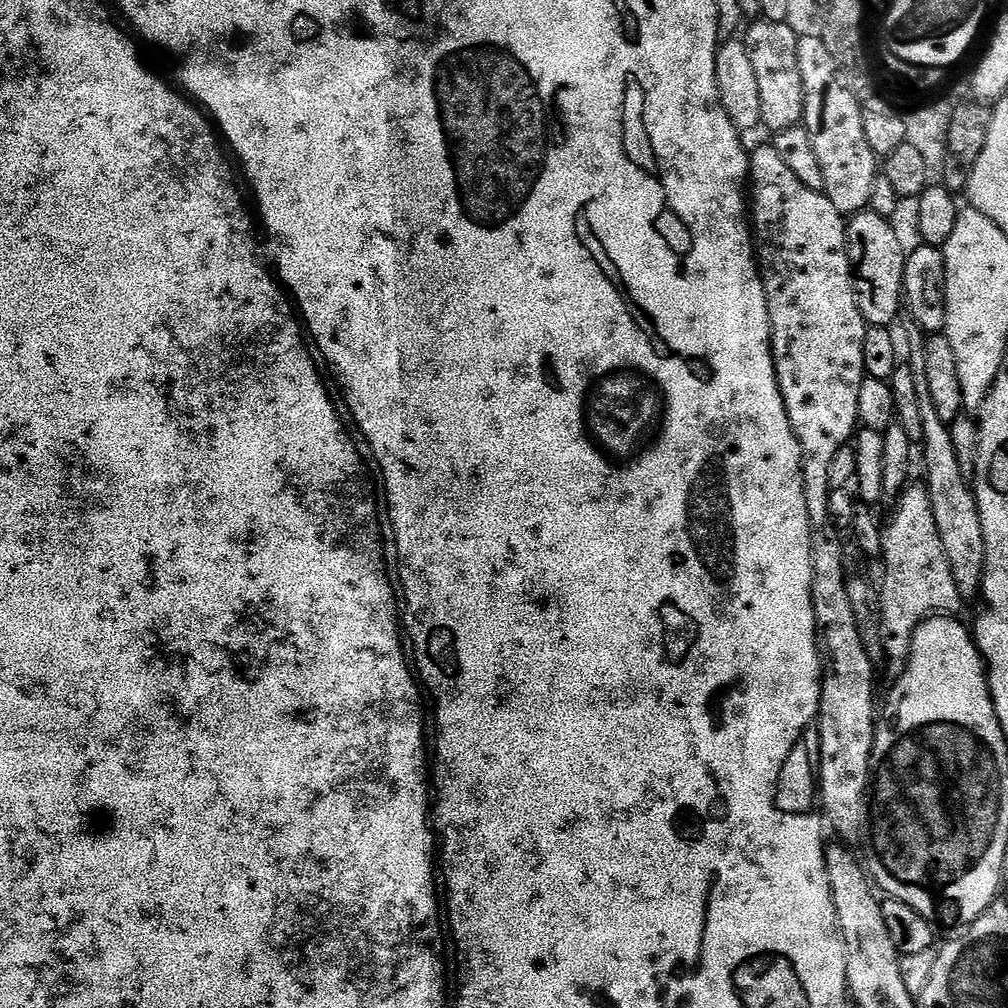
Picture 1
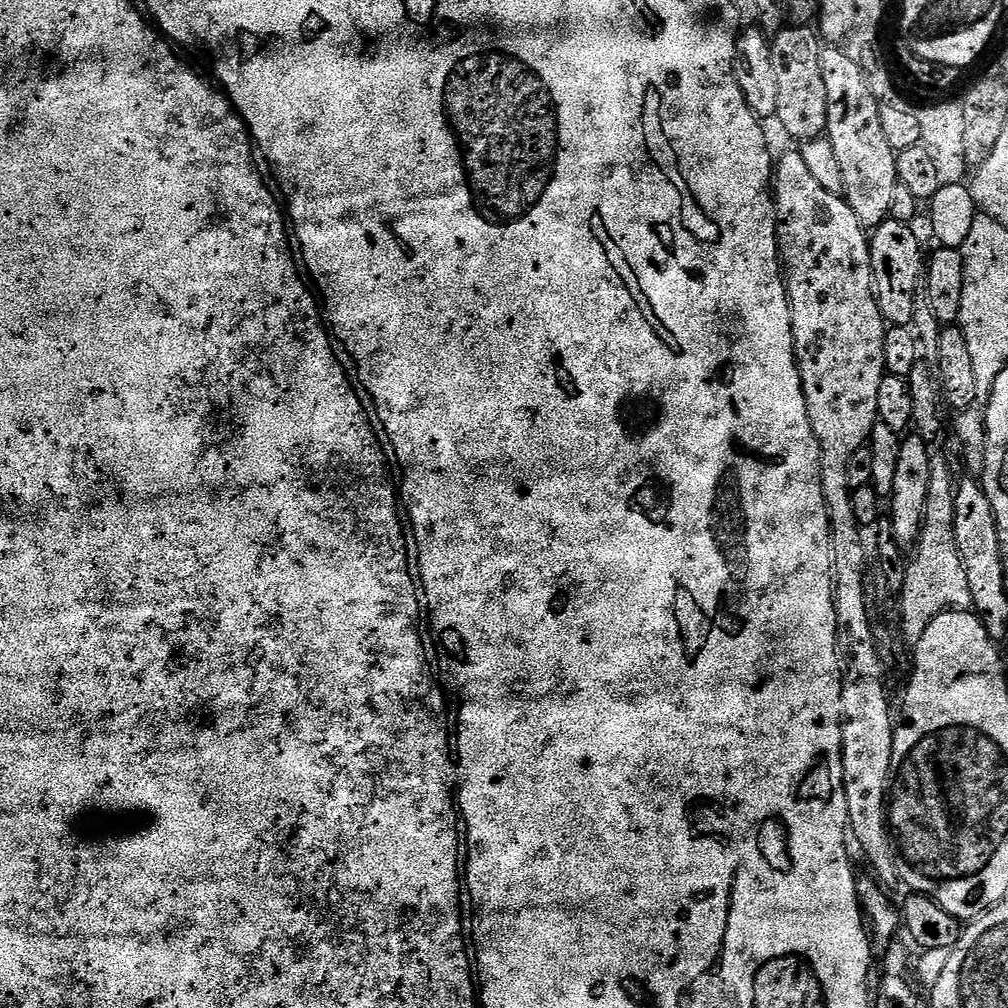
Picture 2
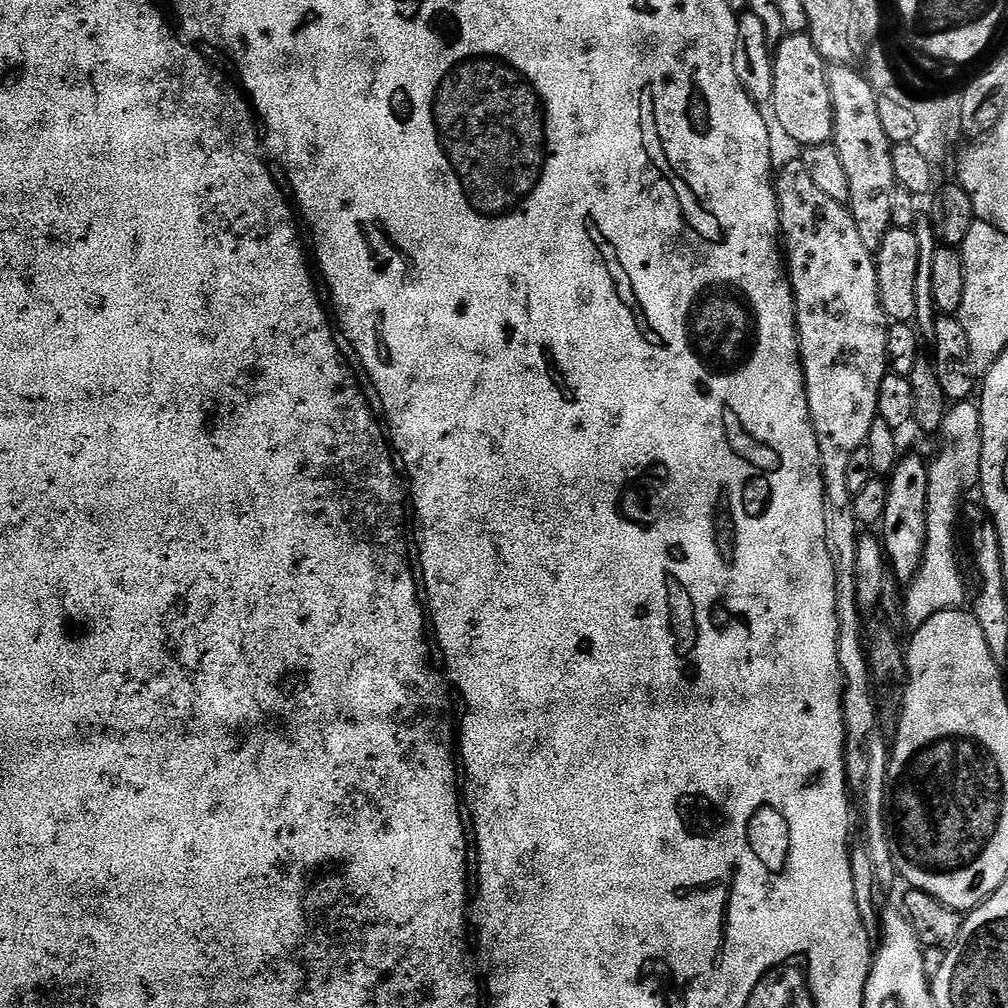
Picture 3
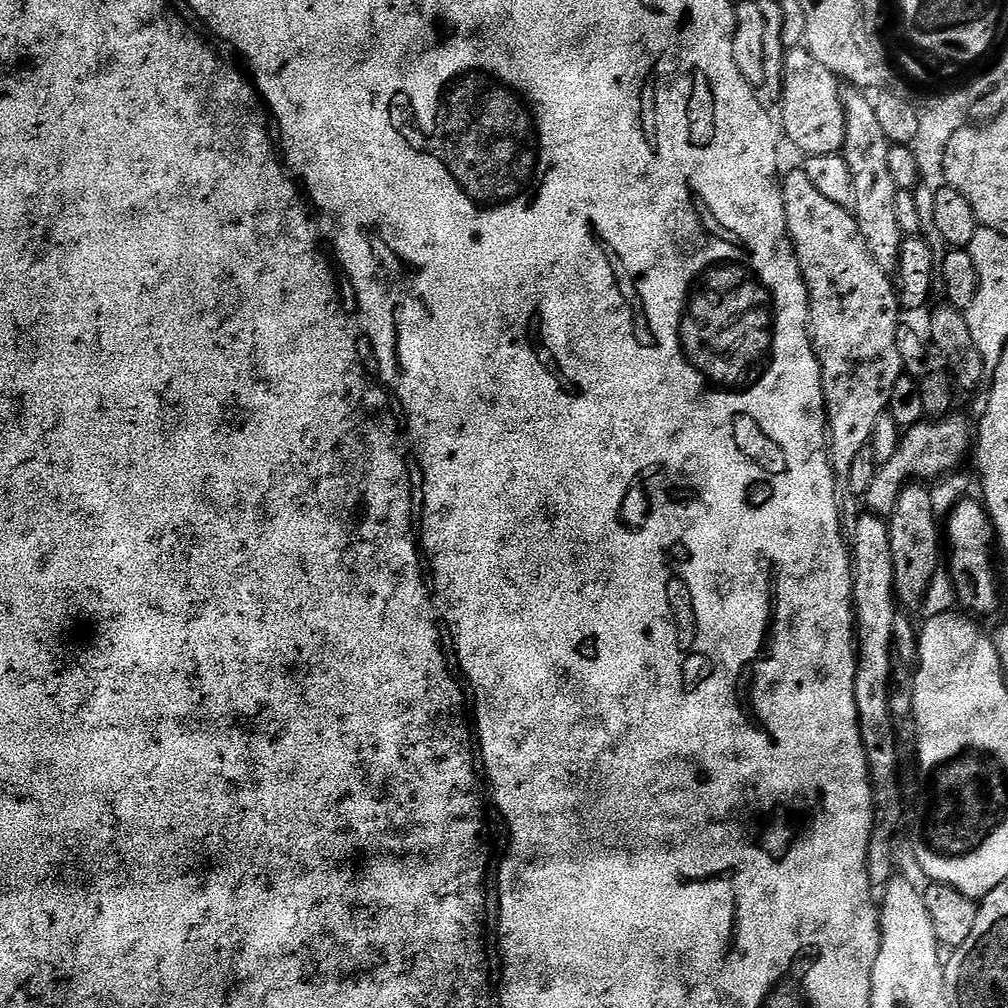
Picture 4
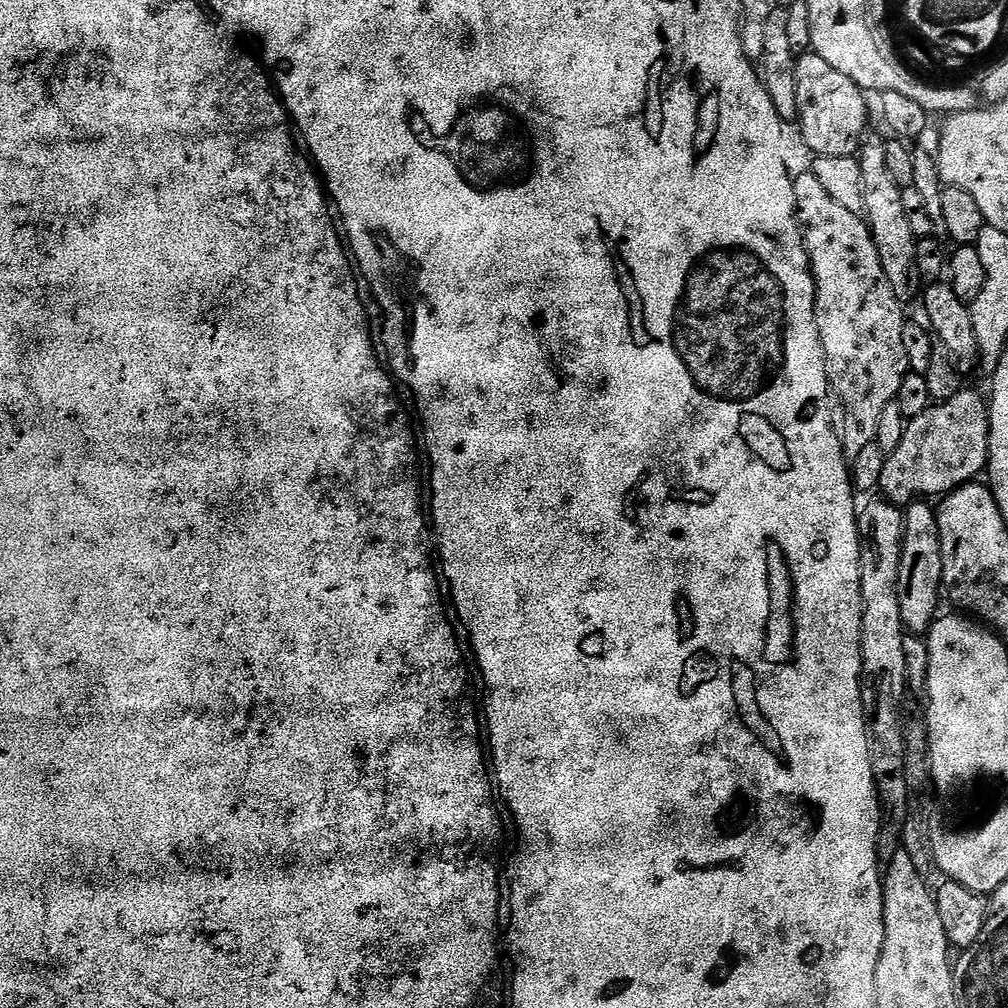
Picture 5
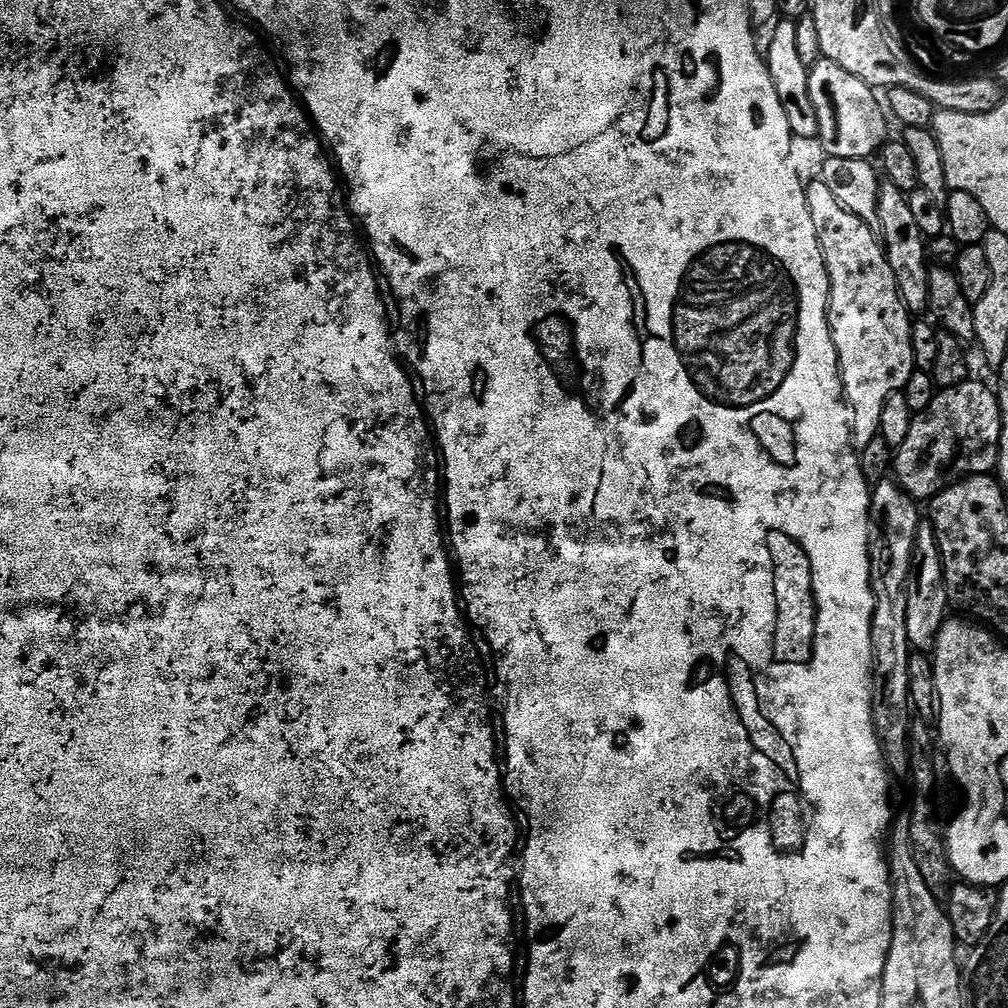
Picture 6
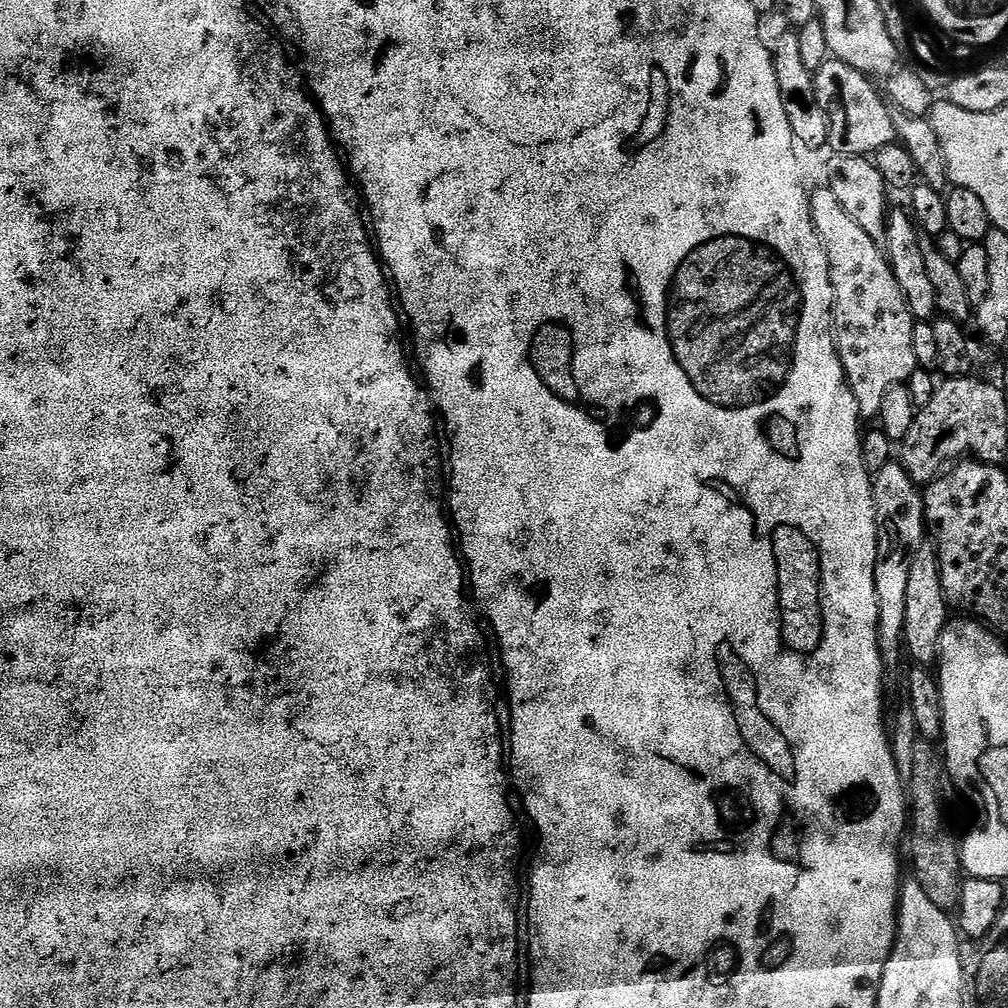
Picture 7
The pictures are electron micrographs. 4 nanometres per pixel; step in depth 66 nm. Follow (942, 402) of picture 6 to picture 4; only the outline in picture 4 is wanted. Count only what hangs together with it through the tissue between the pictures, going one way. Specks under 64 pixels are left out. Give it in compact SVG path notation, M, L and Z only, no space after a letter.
M958 412L945 417L923 420L907 429L901 437L898 450L889 462L880 464L873 483L864 495L865 507L877 516L889 517L896 509L902 490L909 483L932 482L957 471L974 444L974 426Z

